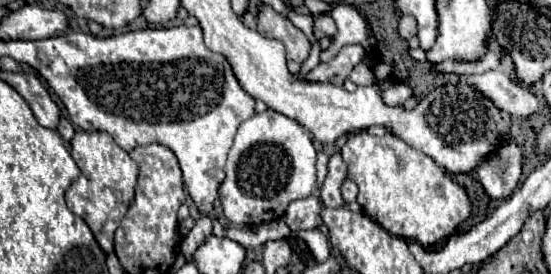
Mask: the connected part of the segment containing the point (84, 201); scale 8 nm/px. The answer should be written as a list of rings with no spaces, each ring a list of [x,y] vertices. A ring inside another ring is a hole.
[[[77,132],[71,140],[71,156],[77,162],[81,176],[65,192],[67,206],[87,222],[103,252],[111,254],[113,232],[135,196],[139,168],[131,160],[131,156],[113,142],[107,132]]]

